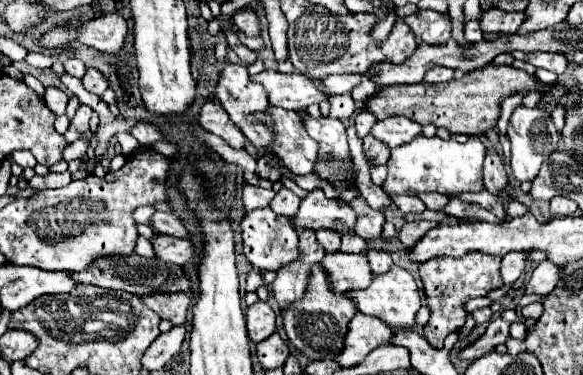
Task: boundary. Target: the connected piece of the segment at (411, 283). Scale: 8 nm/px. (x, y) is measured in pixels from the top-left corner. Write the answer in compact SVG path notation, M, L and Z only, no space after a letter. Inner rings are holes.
M394 266L390 272L382 274L382 276L374 276L374 282L364 288L364 290L350 290L346 292L348 298L352 298L358 306L358 310L362 314L372 314L378 316L382 322L386 322L390 328L396 330L410 330L416 326L416 314L422 306L422 296L418 290L416 280L412 278L412 274L404 268Z

